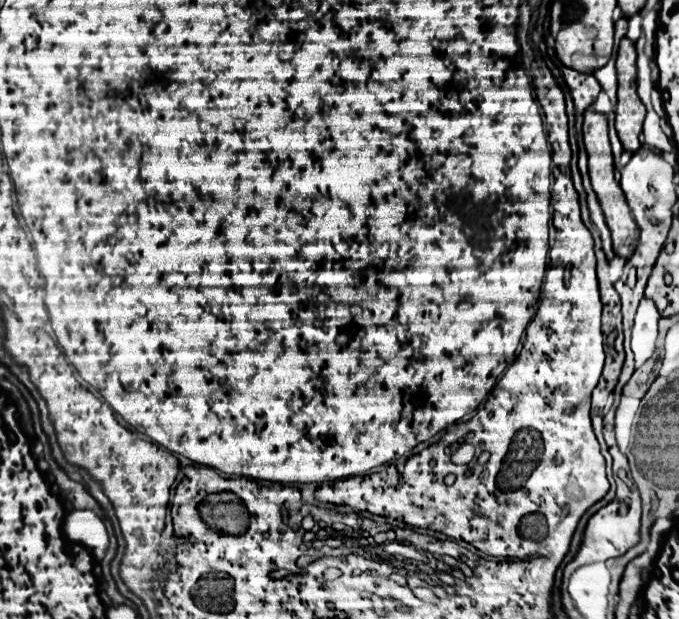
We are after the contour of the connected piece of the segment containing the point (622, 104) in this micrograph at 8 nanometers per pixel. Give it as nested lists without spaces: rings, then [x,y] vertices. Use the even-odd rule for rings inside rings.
[[[622,37],[618,57],[618,103],[616,103],[616,131],[628,151],[640,147],[640,131],[646,107],[636,93],[636,47],[628,37]]]

